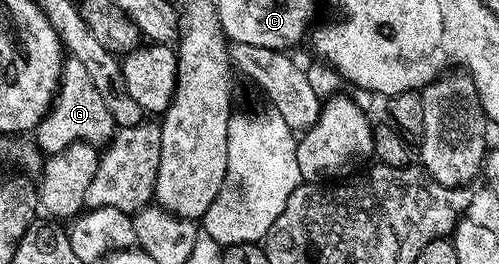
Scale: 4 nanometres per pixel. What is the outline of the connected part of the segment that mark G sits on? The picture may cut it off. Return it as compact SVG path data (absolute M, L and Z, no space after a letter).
M67 59L62 65L62 79L53 105L36 129L36 142L41 151L53 154L79 142L105 146L114 137L115 131L112 110L100 94L100 90L96 90L96 82L88 78L85 59Z

